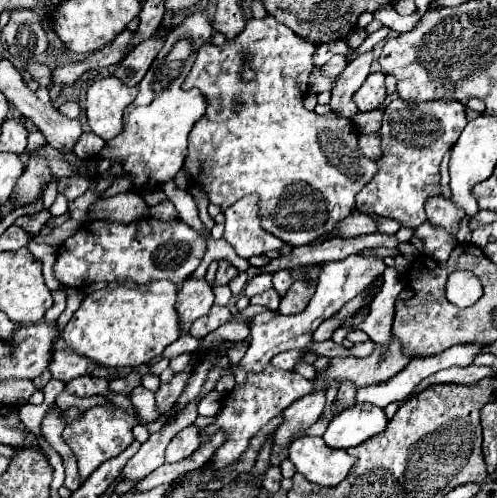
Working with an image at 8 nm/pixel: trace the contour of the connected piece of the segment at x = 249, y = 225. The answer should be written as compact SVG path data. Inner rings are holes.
M247 195L225 211L225 235L223 239L229 241L237 255L249 259L253 255L263 255L273 249L281 249L285 243L267 233L259 223L259 197Z

